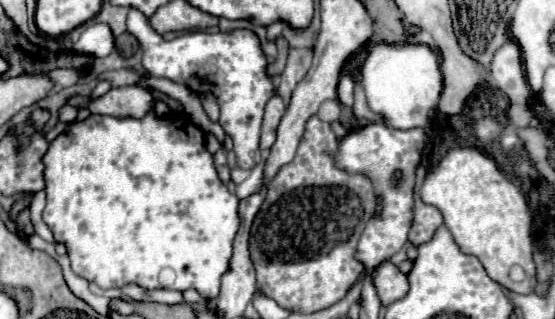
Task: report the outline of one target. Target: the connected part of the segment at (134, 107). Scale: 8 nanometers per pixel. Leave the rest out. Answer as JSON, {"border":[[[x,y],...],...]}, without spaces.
{"border":[[[138,86],[112,88],[108,94],[90,102],[92,114],[114,116],[114,118],[142,118],[154,108],[156,98],[150,90]]]}

